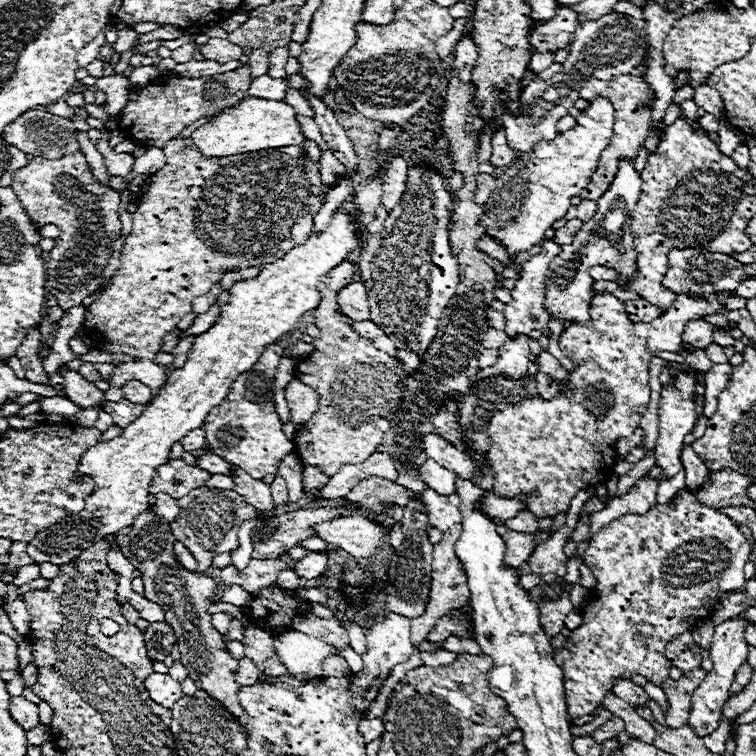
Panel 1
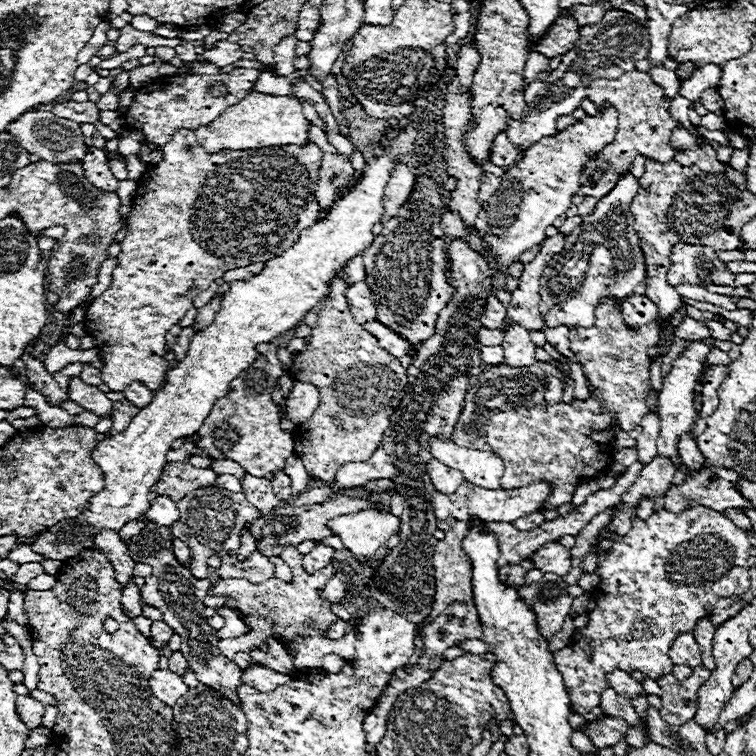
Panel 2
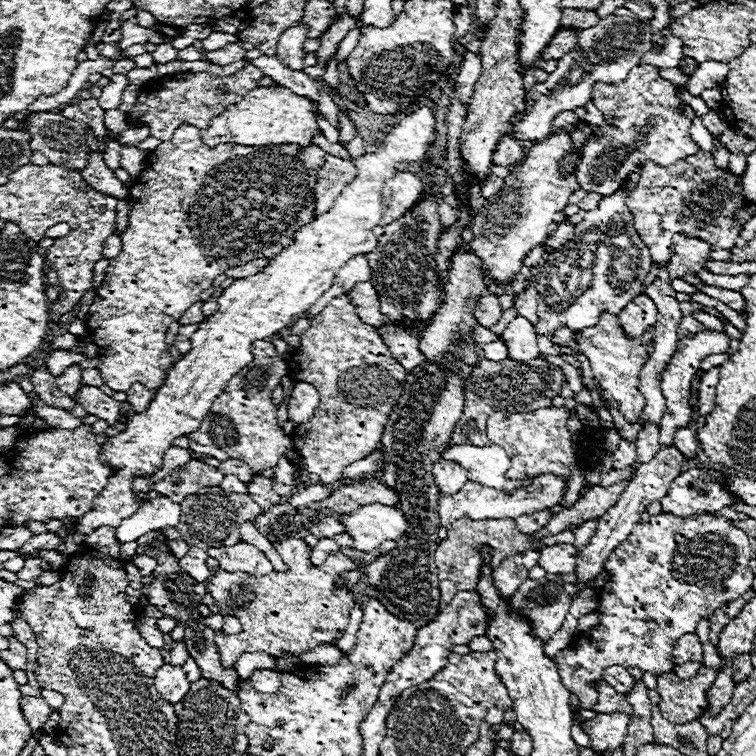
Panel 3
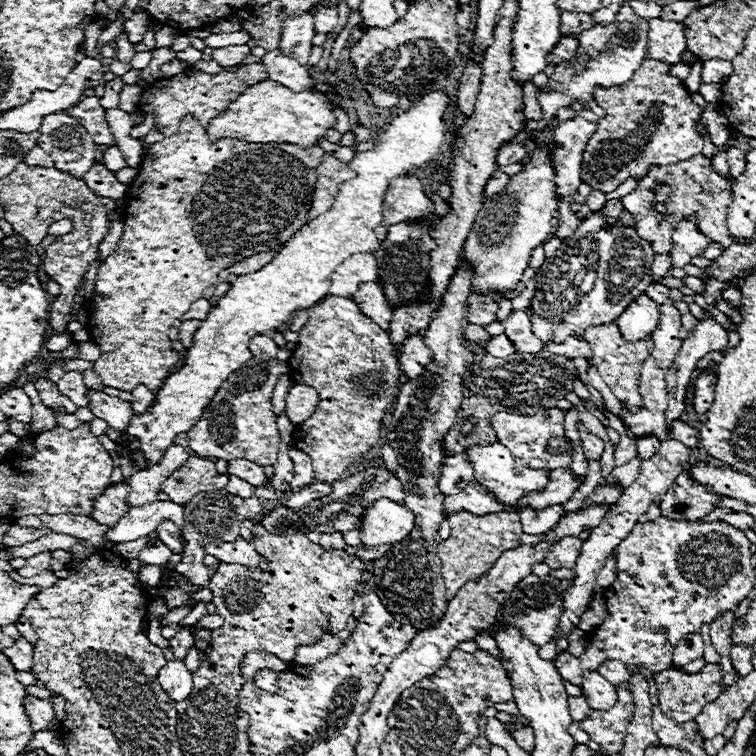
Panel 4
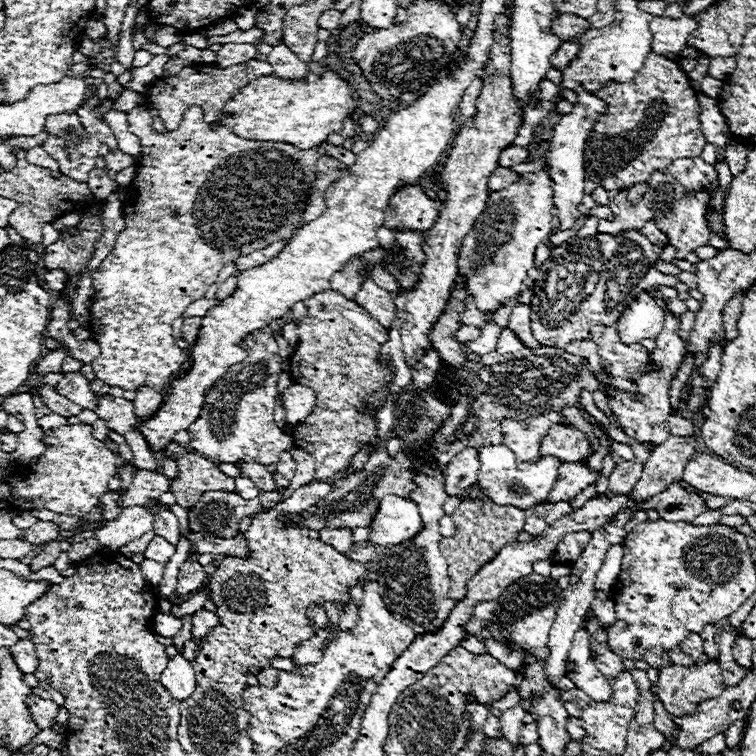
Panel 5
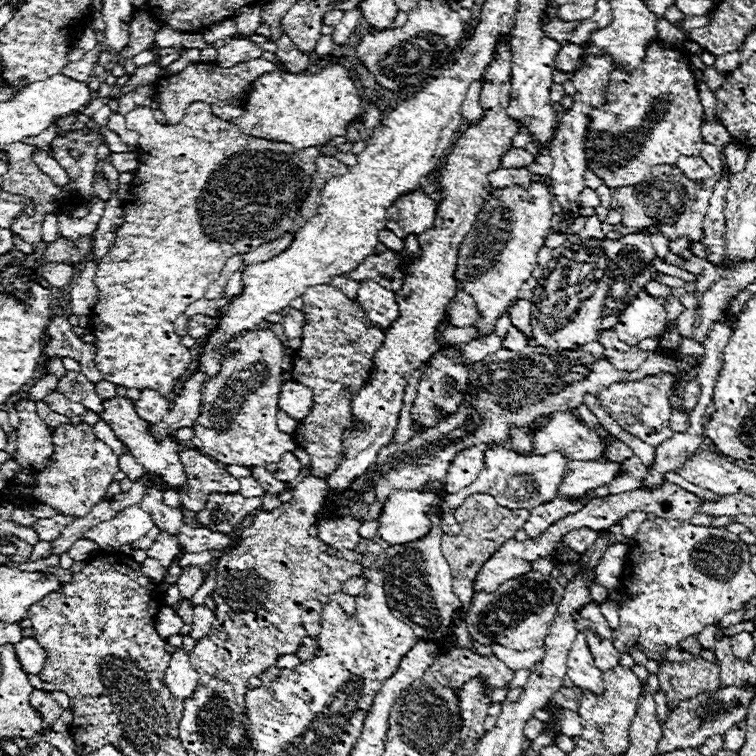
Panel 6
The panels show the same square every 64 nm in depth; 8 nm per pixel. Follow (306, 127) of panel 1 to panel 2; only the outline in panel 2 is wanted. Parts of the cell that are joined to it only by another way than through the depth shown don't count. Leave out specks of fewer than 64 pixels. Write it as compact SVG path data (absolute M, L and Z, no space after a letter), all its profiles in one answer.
M310 126L310 142L314 142L322 152L332 152L332 154L338 154L336 148L326 140L326 134L318 128L318 126Z

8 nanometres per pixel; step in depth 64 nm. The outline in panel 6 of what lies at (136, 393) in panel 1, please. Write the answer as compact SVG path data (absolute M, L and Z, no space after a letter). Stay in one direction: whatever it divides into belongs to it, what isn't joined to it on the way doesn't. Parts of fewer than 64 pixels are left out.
M142 392L142 396L134 402L134 406L138 416L142 416L142 420L156 424L172 408L172 402L164 396L158 396L158 392Z

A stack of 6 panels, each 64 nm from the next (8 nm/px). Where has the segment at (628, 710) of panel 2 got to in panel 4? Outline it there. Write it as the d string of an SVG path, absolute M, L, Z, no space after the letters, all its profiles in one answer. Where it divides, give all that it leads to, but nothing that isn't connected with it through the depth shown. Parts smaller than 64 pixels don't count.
M586 670L582 676L582 692L588 696L590 708L612 708L616 702L616 688L606 682L602 674L592 670Z

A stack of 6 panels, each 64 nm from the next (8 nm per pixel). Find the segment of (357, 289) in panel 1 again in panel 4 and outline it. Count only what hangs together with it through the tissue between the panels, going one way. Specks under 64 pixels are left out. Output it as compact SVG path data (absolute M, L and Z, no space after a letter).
M376 282L360 284L360 288L352 296L352 300L358 304L358 308L362 308L362 312L368 318L372 318L376 324L380 324L380 328L388 330L390 320L392 320L392 308L390 308L382 288Z

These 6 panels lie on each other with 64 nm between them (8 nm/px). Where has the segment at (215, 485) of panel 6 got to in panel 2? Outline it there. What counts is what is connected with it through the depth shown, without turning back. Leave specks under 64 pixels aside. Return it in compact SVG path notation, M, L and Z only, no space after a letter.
M172 462L162 470L160 480L152 486L152 492L172 498L174 502L182 500L188 492L204 486L212 486L218 474L210 468L196 468L188 462Z

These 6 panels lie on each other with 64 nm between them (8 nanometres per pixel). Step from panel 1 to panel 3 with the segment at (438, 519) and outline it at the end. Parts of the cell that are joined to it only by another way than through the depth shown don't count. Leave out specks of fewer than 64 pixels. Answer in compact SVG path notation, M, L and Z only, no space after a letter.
M540 474L530 488L520 488L520 492L514 492L512 496L508 496L504 492L494 492L494 488L486 488L486 486L480 486L480 484L474 484L468 480L466 488L462 488L462 492L456 492L454 496L440 496L438 512L440 512L442 526L448 526L456 518L462 518L462 516L470 516L474 520L518 518L522 514L540 512L540 510L546 510L546 508L560 504L564 500L566 492L568 492L566 480L560 476L554 476L554 474Z

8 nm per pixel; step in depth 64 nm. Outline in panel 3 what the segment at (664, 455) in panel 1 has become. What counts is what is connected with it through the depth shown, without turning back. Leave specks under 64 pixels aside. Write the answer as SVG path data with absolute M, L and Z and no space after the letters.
M702 330L694 336L684 336L680 338L678 350L674 354L674 360L670 360L666 372L662 374L662 392L666 396L666 412L662 416L662 424L660 424L660 444L670 446L674 440L674 432L678 426L688 426L690 418L692 418L692 406L690 406L690 384L694 374L700 370L700 362L710 356L710 354L718 354L718 352L728 352L728 344L730 338L722 332L716 330Z

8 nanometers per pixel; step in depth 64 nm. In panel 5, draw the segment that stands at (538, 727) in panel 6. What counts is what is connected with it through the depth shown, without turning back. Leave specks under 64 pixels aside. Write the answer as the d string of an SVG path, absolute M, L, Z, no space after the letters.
M534 722L526 724L526 726L522 728L522 732L520 732L520 740L522 740L522 746L528 746L528 744L536 742L536 740L538 740L538 726L536 726Z

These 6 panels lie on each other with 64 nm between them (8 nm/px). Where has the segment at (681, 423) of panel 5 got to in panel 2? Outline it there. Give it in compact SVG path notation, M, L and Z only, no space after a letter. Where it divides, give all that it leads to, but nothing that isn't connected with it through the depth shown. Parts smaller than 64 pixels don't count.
M690 434L680 436L680 440L678 440L678 456L690 468L690 472L692 470L702 470L702 460L704 458L702 458L702 454L698 450L696 440L690 438Z

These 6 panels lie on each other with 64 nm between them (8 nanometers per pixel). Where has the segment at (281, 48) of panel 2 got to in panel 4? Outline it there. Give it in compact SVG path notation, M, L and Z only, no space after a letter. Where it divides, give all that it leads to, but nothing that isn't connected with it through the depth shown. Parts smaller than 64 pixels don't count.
M312 8L302 14L292 14L282 26L280 48L288 56L294 56L302 66L308 64L314 38L314 14Z

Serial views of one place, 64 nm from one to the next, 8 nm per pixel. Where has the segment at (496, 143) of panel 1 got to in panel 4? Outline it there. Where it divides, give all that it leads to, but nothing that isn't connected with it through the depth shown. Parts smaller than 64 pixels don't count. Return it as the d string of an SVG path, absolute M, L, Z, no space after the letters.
M510 142L510 144L504 144L500 150L498 150L498 166L508 166L508 164L514 164L514 162L522 162L526 158L526 150L524 146L516 144L516 142Z

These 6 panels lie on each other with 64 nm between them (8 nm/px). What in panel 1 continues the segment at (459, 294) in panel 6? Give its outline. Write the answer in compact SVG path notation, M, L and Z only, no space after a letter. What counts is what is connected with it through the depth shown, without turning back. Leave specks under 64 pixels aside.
M492 300L488 304L488 314L486 314L486 320L488 320L488 326L490 328L496 328L496 330L502 330L506 326L506 318L504 318L504 308L506 304L498 300Z

